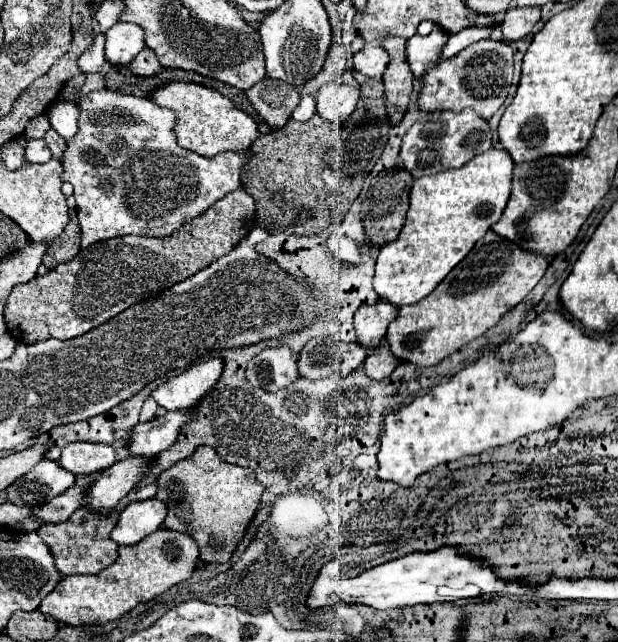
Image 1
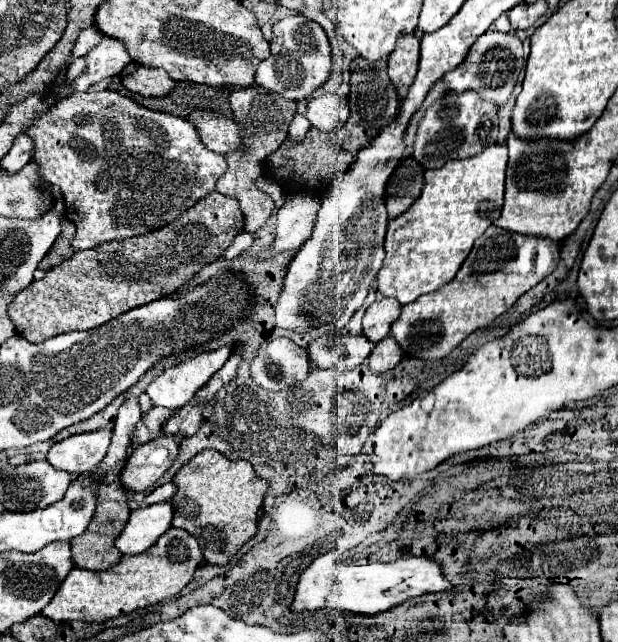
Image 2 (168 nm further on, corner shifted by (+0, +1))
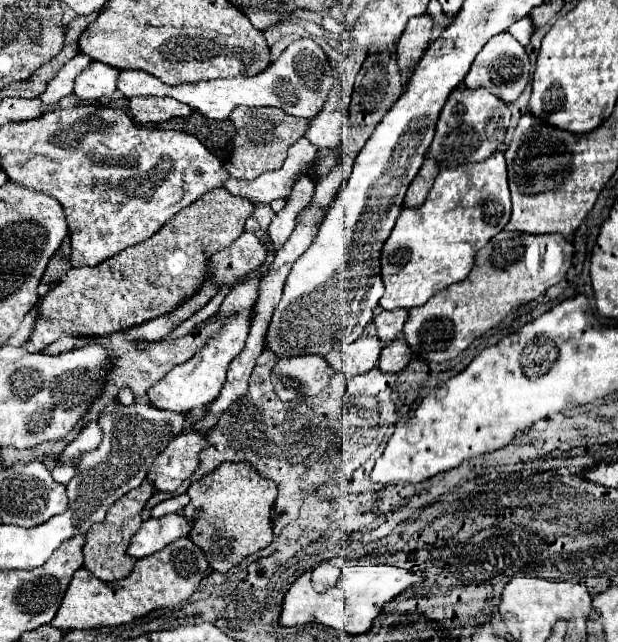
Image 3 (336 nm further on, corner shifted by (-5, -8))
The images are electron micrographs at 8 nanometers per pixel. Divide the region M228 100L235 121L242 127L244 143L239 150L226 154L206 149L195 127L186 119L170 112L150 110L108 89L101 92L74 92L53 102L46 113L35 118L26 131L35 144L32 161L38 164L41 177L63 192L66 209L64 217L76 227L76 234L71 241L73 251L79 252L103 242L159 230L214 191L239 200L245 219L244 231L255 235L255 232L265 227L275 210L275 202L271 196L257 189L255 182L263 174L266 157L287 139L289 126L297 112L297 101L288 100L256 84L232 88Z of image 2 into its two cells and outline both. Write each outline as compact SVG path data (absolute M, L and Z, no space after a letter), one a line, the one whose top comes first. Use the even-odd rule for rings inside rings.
M256 84L245 88L232 88L228 100L235 121L242 127L244 143L239 150L226 153L228 169L218 180L216 191L239 200L245 219L244 231L255 235L255 232L265 227L275 210L273 198L257 189L255 182L263 174L266 157L275 152L276 148L287 139L289 126L297 112L297 101L288 100L281 94Z
M102 90L101 92L74 92L59 101L52 103L48 107L46 113L35 118L27 127L26 134L33 140L35 144L35 152L32 156L32 161L38 164L39 173L45 181L53 186L58 186L63 192L63 199L65 199L65 216L71 220L76 227L76 234L71 241L73 251L82 251L91 249L103 242L110 242L113 240L123 240L124 238L131 238L132 236L141 236L159 230L171 224L173 220L179 218L183 212L189 211L192 206L196 206L199 200L204 199L210 192L216 191L216 184L228 169L228 157L226 154L212 152L203 146L199 140L199 135L195 131L195 127L186 119L180 118L175 114L170 114L166 111L150 110L146 106L141 106L133 99L119 94L113 90Z

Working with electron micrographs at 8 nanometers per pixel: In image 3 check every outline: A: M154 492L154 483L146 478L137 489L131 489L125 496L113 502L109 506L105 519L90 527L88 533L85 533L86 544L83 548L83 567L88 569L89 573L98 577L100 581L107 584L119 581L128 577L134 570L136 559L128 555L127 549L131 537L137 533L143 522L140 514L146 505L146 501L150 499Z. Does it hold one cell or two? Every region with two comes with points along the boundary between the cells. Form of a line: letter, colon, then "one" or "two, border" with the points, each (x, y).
A: one

